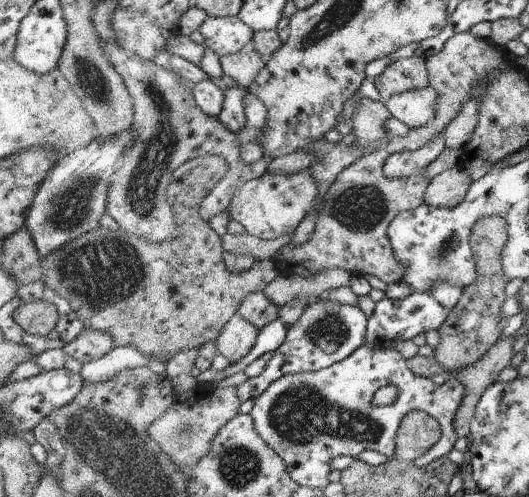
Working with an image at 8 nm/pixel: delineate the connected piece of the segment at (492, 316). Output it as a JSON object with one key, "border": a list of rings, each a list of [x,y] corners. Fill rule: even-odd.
{"border":[[[483,217],[475,222],[469,241],[477,278],[474,283],[461,290],[461,294],[471,297],[467,303],[466,314],[453,313],[451,309],[447,319],[440,327],[440,342],[434,349],[434,358],[445,371],[457,371],[473,365],[485,355],[497,341],[506,325],[501,319],[502,305],[507,299],[508,279],[503,275],[501,255],[508,239],[508,225],[501,217]],[[471,305],[471,307],[469,307]]]}

